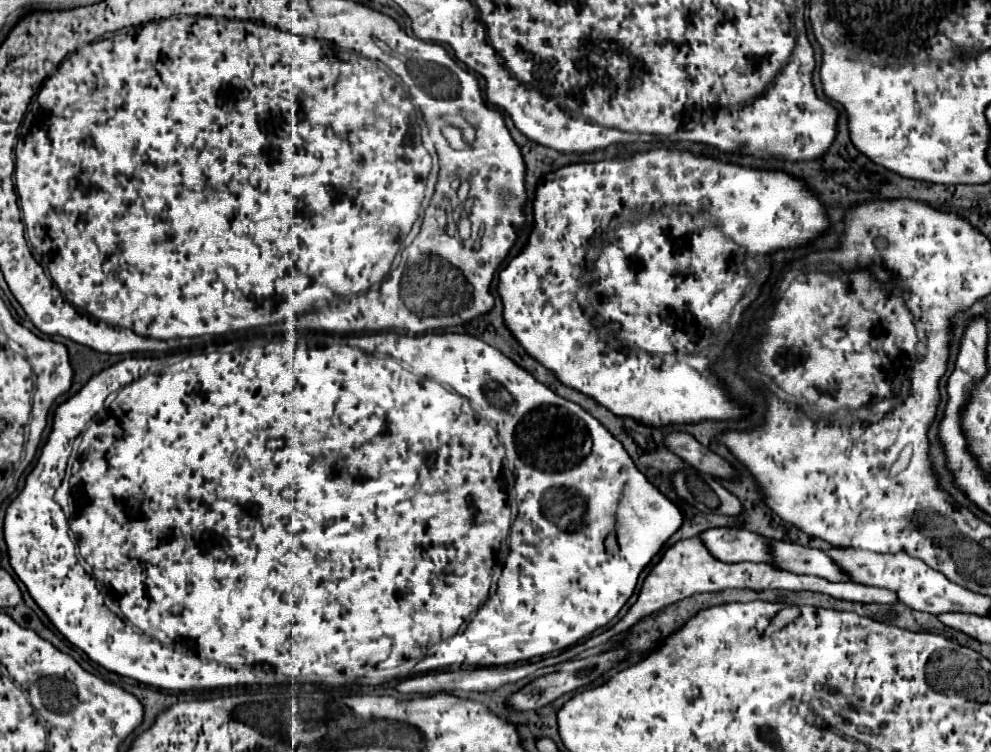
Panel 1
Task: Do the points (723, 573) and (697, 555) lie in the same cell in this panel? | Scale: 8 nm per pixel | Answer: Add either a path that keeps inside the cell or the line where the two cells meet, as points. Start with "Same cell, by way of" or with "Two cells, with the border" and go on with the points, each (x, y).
Same cell, by way of (710, 565)

